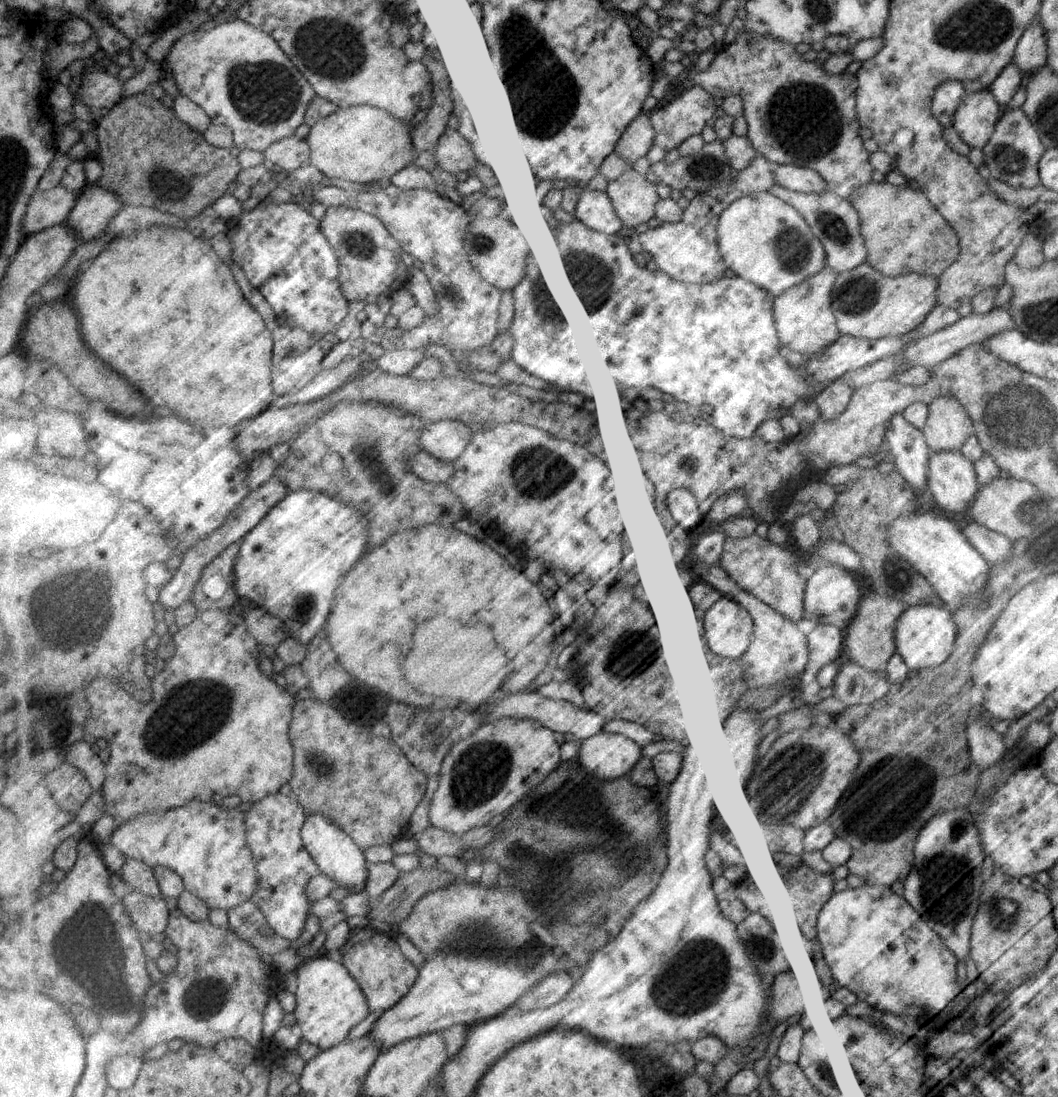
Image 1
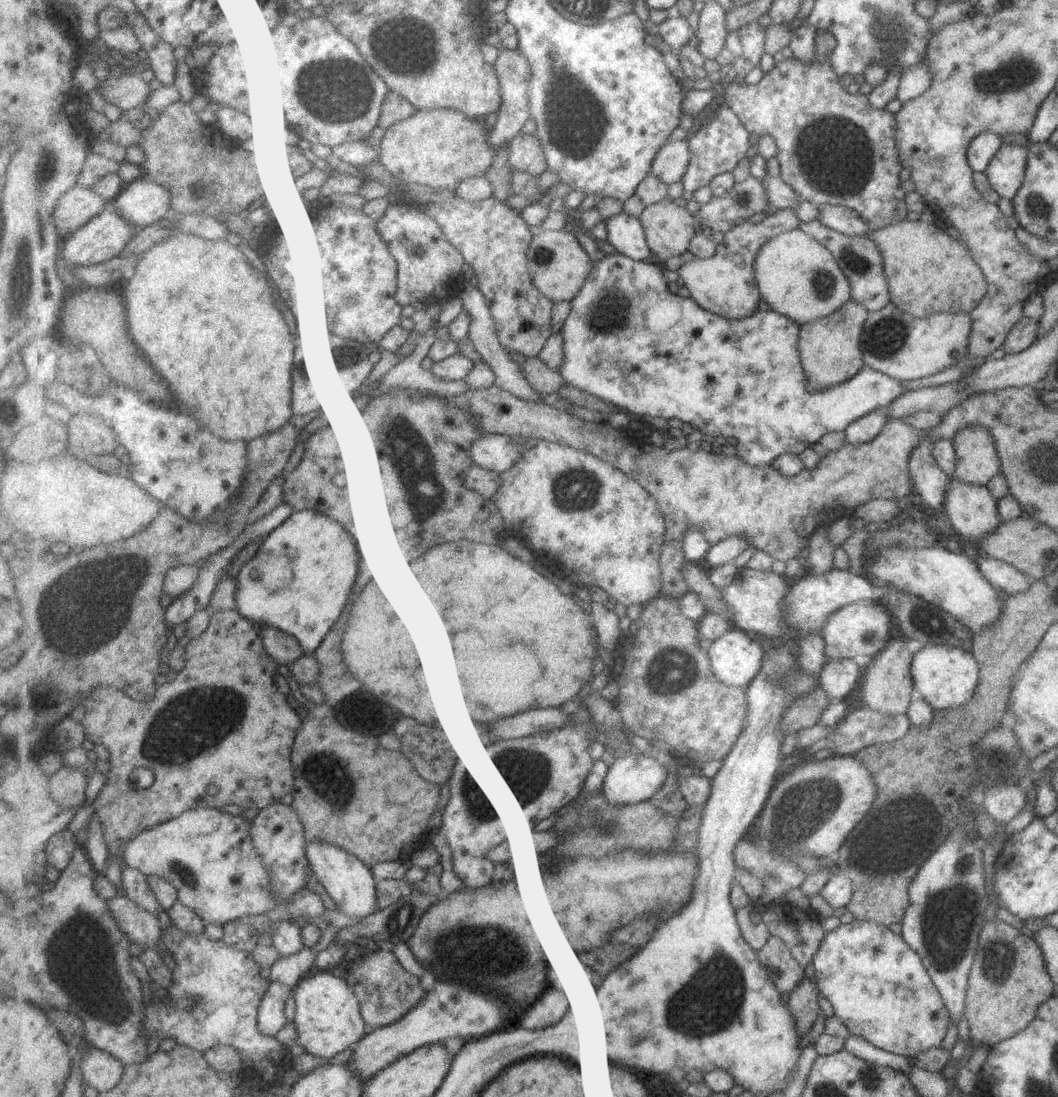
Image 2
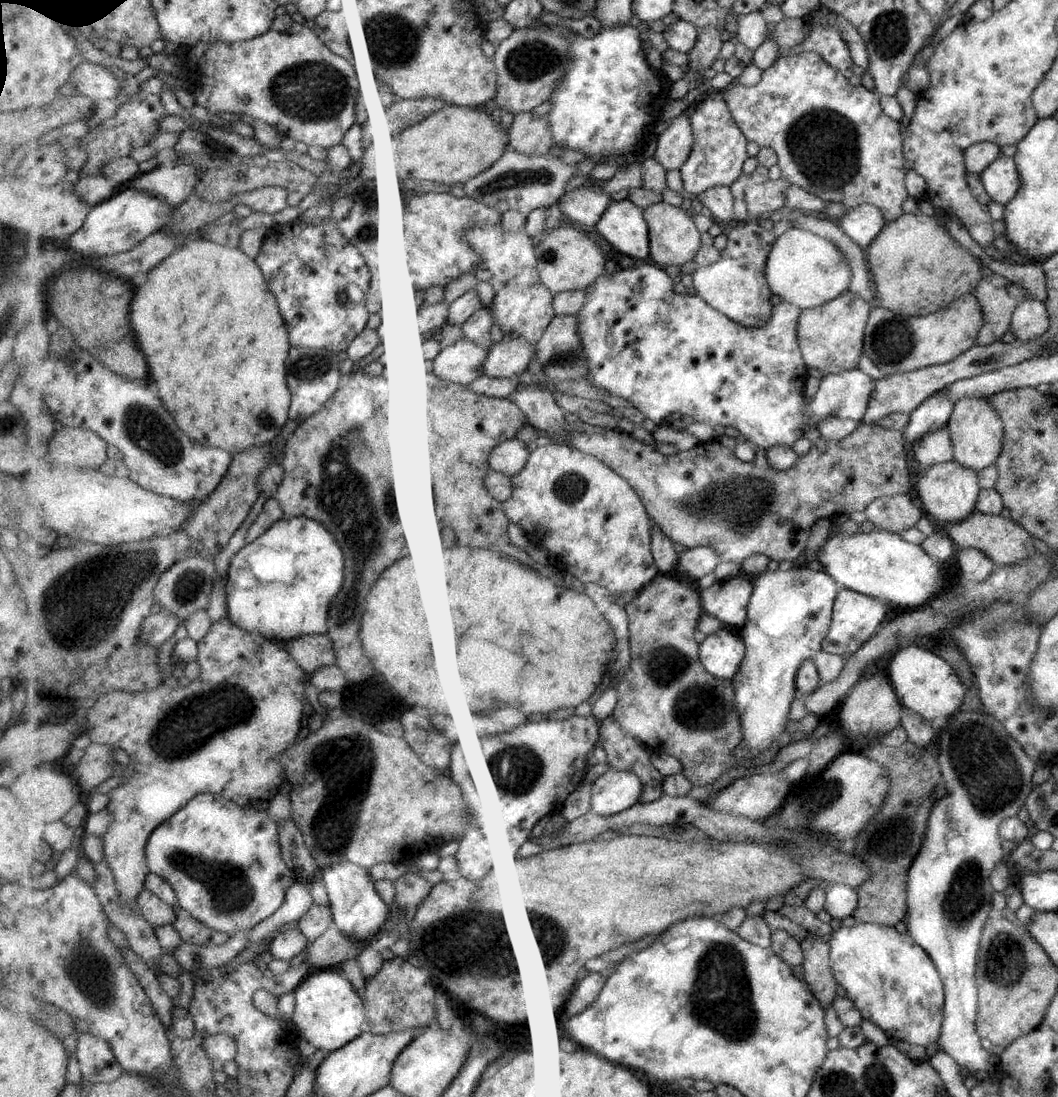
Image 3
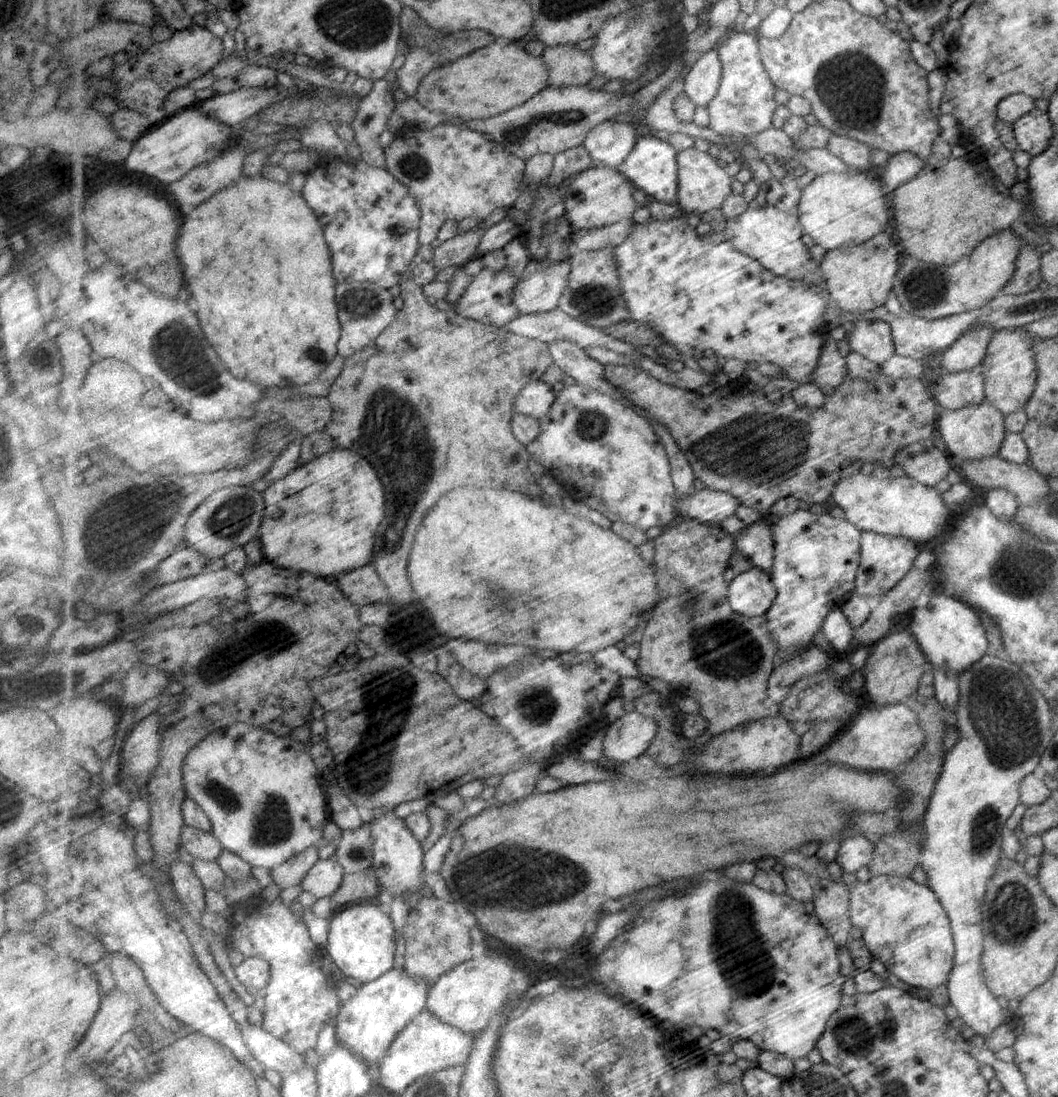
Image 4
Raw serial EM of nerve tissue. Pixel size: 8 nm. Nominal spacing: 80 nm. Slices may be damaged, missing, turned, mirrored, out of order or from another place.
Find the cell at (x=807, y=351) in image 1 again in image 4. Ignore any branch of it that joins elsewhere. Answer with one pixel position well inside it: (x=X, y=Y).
(x=859, y=277)

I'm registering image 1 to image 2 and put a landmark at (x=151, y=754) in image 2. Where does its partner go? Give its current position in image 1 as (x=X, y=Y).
(x=150, y=747)

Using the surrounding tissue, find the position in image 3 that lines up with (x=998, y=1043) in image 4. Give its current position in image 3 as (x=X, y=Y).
(x=991, y=1092)

